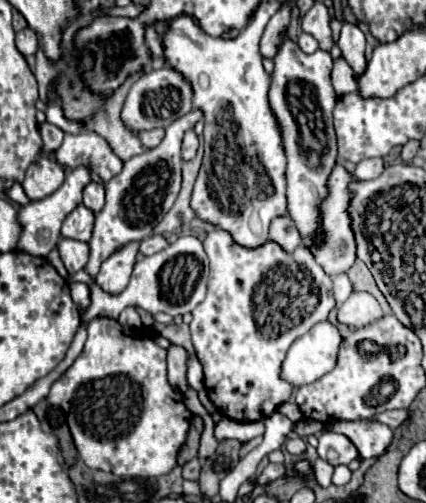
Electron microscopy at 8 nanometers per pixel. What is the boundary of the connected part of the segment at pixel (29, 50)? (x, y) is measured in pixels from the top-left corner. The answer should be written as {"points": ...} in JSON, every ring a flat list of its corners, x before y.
{"points":[[30,27,18,31,18,33,16,33,16,47,18,47,18,51,20,51,24,57,26,57,26,55,34,55,36,49,38,49,38,35,36,35]]}

